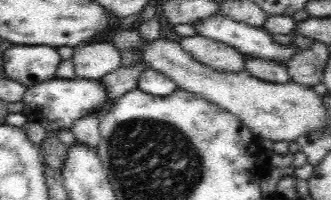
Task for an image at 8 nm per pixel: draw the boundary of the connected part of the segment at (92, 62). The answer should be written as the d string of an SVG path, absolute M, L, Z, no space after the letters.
M106 40L75 46L71 56L75 76L98 80L122 66L120 55L116 46Z

